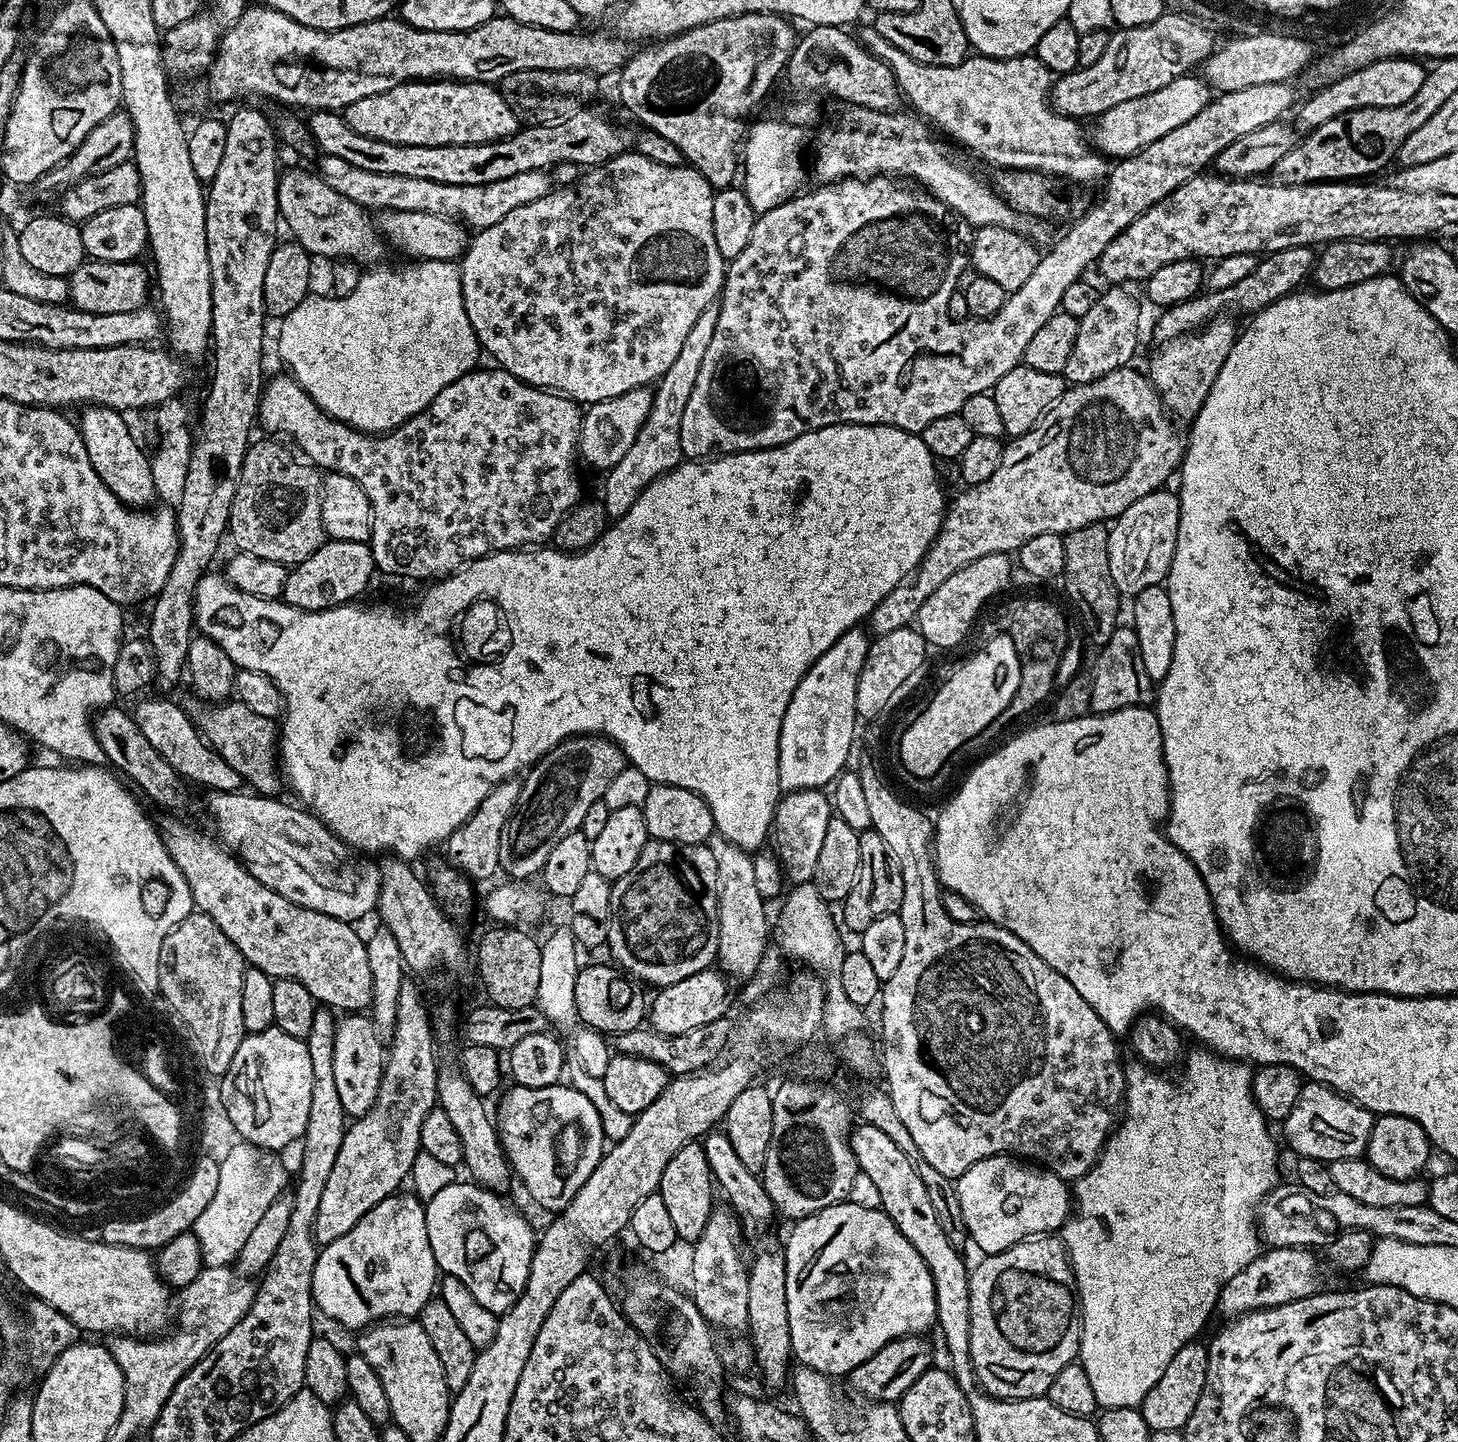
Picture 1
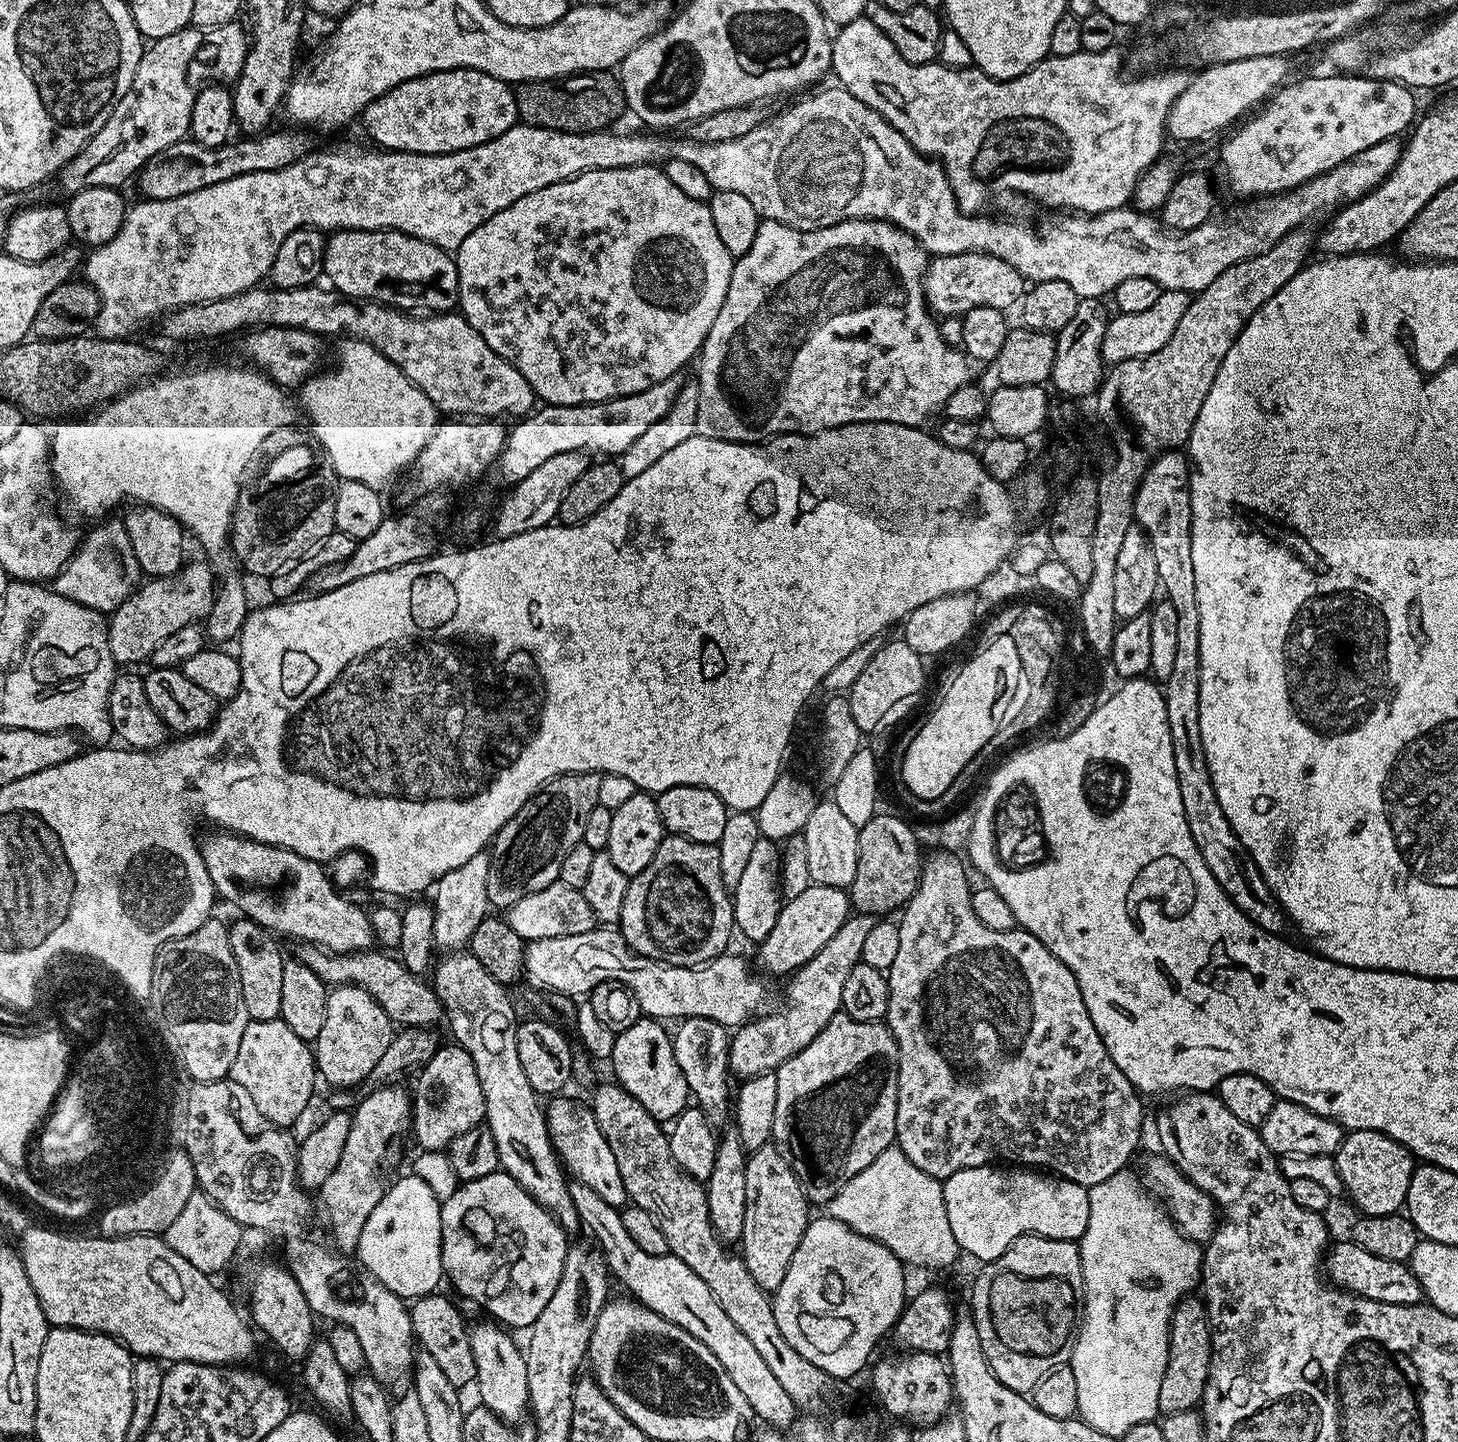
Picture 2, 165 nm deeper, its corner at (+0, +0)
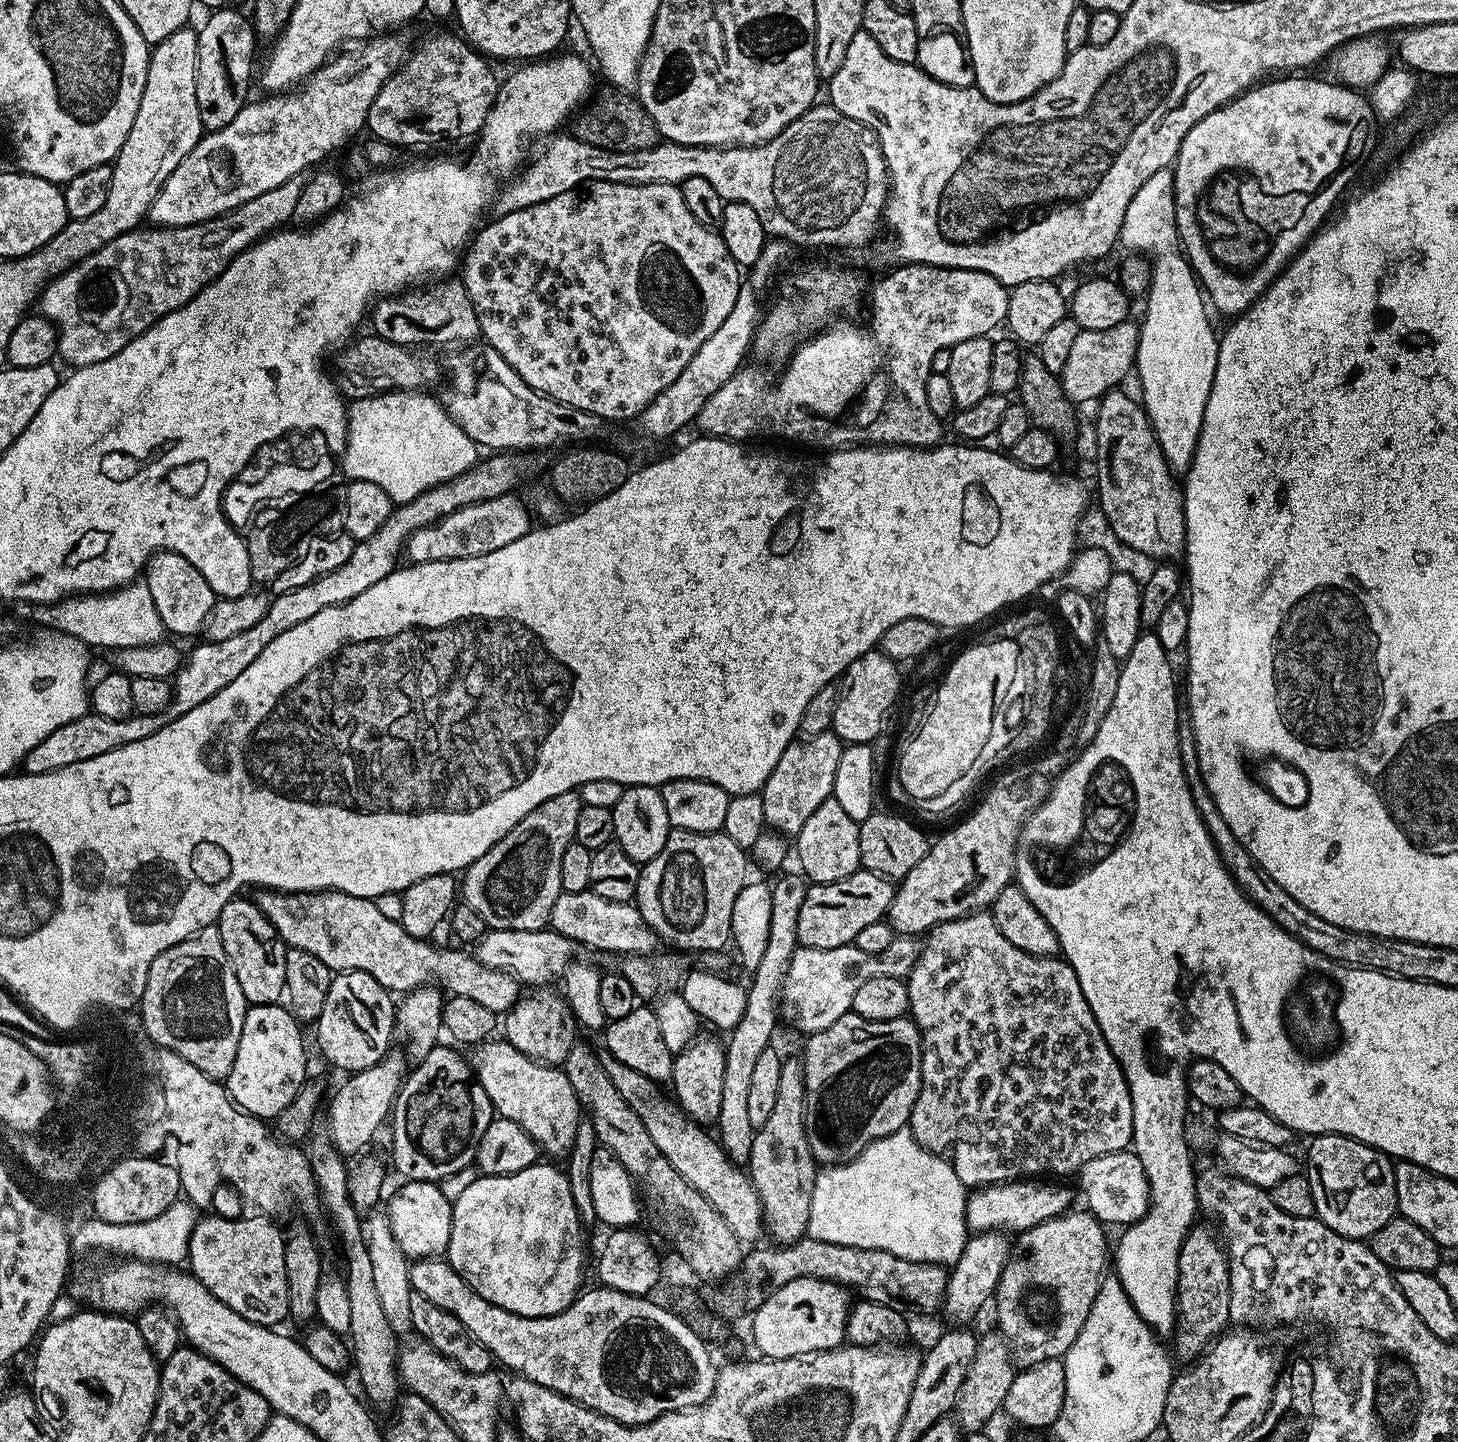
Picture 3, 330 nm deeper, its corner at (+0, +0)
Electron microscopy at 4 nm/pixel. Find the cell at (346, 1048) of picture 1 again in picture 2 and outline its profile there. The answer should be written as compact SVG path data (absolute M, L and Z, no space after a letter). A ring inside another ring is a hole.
M356 984L333 987L326 1002L326 1023L322 1034L314 1041L316 1071L333 1089L355 1088L366 1074L378 1066L378 1058L386 1054L394 1035L394 1025L382 1010L382 1006L366 990Z

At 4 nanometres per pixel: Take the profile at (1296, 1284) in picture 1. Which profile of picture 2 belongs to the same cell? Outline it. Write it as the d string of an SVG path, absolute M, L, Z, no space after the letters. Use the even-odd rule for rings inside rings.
M1347 1240L1335 1244L1325 1253L1324 1272L1329 1281L1344 1291L1371 1301L1389 1302L1390 1305L1419 1304L1424 1295L1417 1276L1406 1262L1380 1258L1368 1252L1359 1243Z

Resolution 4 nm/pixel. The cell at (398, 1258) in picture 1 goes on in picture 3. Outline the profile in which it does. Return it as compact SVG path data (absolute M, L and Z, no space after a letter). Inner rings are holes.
M409 1180L392 1196L386 1207L386 1215L394 1230L398 1246L409 1258L421 1256L443 1257L450 1242L452 1225L452 1202L448 1201L439 1183L430 1180Z

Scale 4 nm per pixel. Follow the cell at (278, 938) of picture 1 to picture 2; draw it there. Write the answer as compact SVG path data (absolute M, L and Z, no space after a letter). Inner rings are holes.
M301 943L299 948L298 958L300 961L306 966L310 966L310 970L314 970L314 974L318 974L318 978L322 978L324 984L329 986L358 985L379 1002L393 1025L428 1028L436 1026L432 1024L438 1023L439 1020L441 1023L444 1007L440 1004L435 987L431 983L423 984L425 981L410 970L406 970L406 966L401 964L395 955L384 950L379 950L380 952L376 952L377 950L330 952L318 948L314 944L306 943Z

